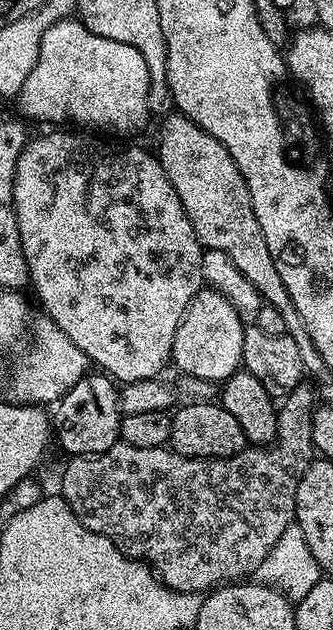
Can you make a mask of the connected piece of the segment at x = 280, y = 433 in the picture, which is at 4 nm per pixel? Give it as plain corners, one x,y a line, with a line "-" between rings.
303,381
296,389
281,400
278,407
278,420
276,421
276,437
269,445
250,445
239,455
230,459
197,459
196,457
184,457
180,453
169,450
166,447
153,447
152,449
140,449
136,445
128,445
124,442
116,442
112,449
108,449
99,455
75,455
69,460
70,464
62,471
62,488
60,494
72,509
72,513
92,533
100,533
108,537
108,541
115,543
119,549
130,559
136,559
145,563
158,579
166,587
173,591
193,591
206,593
211,589
225,585
231,581
242,581
251,576
257,567
268,555
272,545
276,543
284,533
284,529
295,522
294,510
296,509
296,489
300,485
300,477
309,469
316,458
314,442
312,441
312,412
316,407
316,392
309,382

